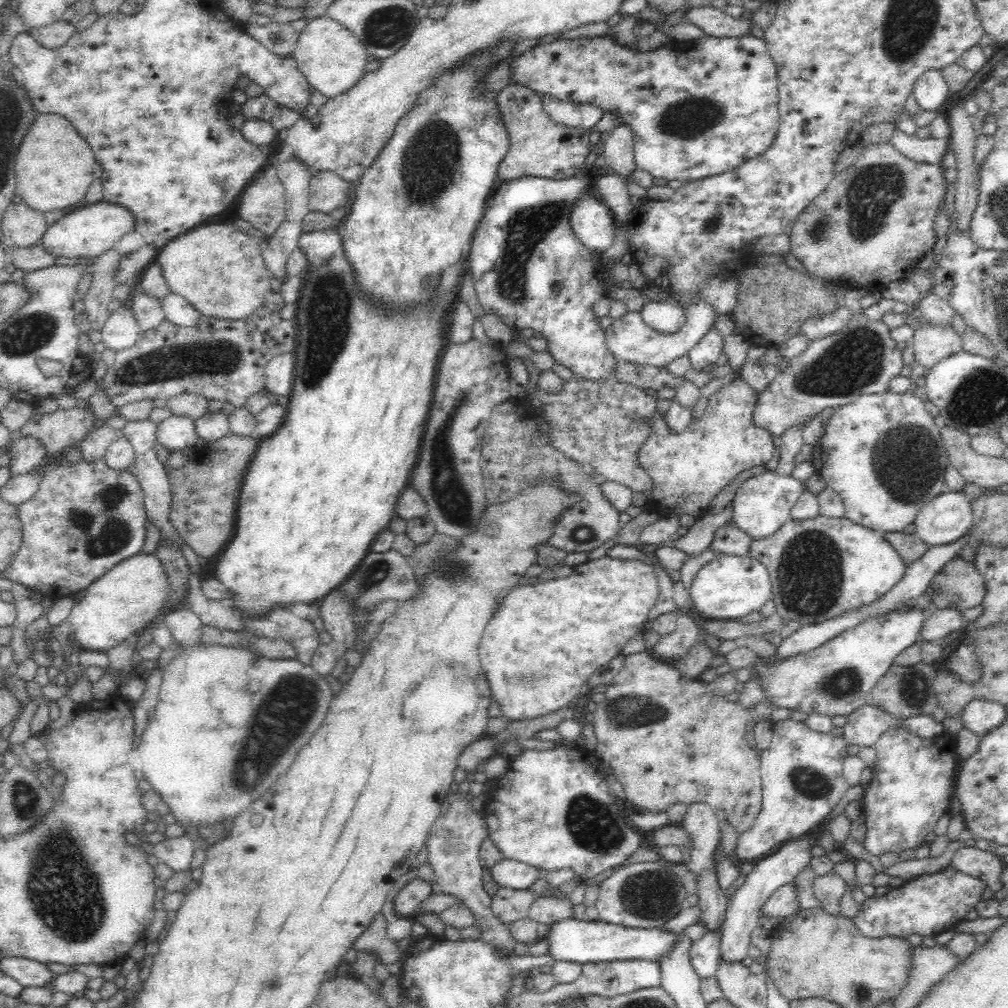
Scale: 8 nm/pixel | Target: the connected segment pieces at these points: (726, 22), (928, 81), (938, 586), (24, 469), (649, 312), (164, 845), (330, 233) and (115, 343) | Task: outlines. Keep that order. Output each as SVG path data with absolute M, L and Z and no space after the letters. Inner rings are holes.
M712 5L690 7L689 11L685 12L685 21L692 22L708 36L720 38L748 35L753 25L750 19L744 19L740 15L728 16L722 9L717 9Z
M928 70L918 77L913 86L913 93L922 110L934 112L937 112L950 95L941 70Z
M954 557L948 561L934 576L929 584L935 592L931 604L924 610L930 617L934 610L955 608L965 611L978 606L985 595L984 579L970 561Z
M20 436L7 449L11 452L8 462L11 476L32 473L40 464L50 459L44 445L33 436Z
M672 300L648 301L639 313L643 321L663 333L675 333L685 322L686 312Z
M186 834L181 837L166 837L155 845L148 846L144 841L144 852L154 854L159 862L164 862L174 870L174 872L191 871L192 858L194 858L194 845Z
M338 228L328 230L314 230L303 232L298 239L297 248L303 248L307 258L308 267L313 261L328 260L334 252L341 249L342 239Z
M128 304L111 312L101 331L101 341L105 348L118 351L134 346L141 337L138 321Z

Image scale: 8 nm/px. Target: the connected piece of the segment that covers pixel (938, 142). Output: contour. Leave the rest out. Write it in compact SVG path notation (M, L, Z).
M895 125L895 128L891 142L894 148L902 153L904 157L910 158L916 163L926 163L926 165L941 164L943 157L949 150L949 139L931 137L920 139L915 135L908 136L908 134L904 134L898 129L897 125Z

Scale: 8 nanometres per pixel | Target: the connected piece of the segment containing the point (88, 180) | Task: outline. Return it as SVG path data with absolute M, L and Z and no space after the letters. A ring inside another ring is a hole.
M38 113L34 122L30 124L26 137L22 139L22 145L19 147L15 160L17 185L15 194L19 194L22 202L38 213L62 211L64 208L81 202L88 195L88 189L95 180L93 166L96 160L92 148L85 142L85 139L80 137L75 126L67 118L59 114Z

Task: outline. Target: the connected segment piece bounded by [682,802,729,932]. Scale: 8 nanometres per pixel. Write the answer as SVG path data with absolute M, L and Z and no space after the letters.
M695 802L687 804L687 810L683 816L683 827L692 839L692 848L690 848L690 858L683 867L690 869L696 878L696 892L699 897L699 906L701 911L700 922L710 932L723 928L727 908L728 892L722 891L718 886L716 878L715 850L720 842L721 822L716 818L717 809L713 809L705 802Z

